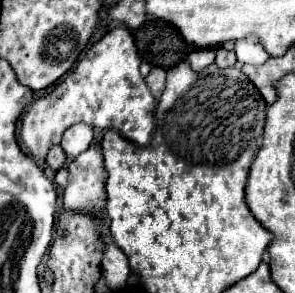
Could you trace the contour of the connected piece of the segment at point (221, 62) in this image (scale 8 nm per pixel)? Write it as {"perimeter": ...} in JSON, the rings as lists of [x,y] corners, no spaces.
{"perimeter":[[[223,47],[217,49],[217,59],[215,59],[215,63],[217,63],[219,67],[231,67],[231,65],[235,65],[235,61],[237,61],[237,57],[235,57],[233,51],[225,51]]]}

